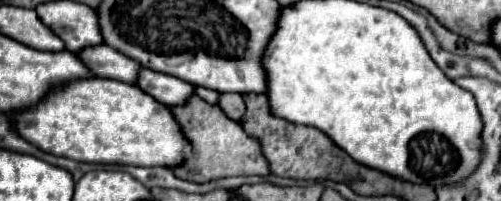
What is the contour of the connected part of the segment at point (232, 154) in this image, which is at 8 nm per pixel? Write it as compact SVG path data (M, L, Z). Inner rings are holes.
M199 96L189 98L185 106L173 106L173 116L183 128L183 134L191 142L191 156L187 164L173 168L173 172L189 182L211 182L227 176L267 176L269 164L261 152L261 144L257 138L247 136L239 122L233 122L225 116L219 106L211 106Z

